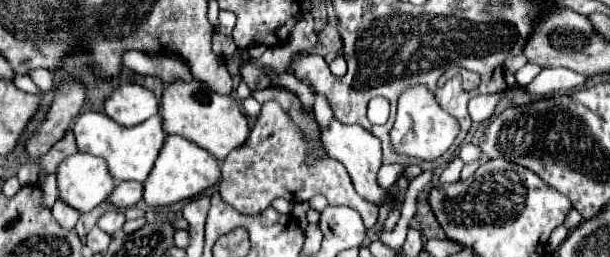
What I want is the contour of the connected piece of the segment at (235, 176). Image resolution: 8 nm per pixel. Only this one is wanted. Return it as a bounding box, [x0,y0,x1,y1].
[218,102,378,228]

